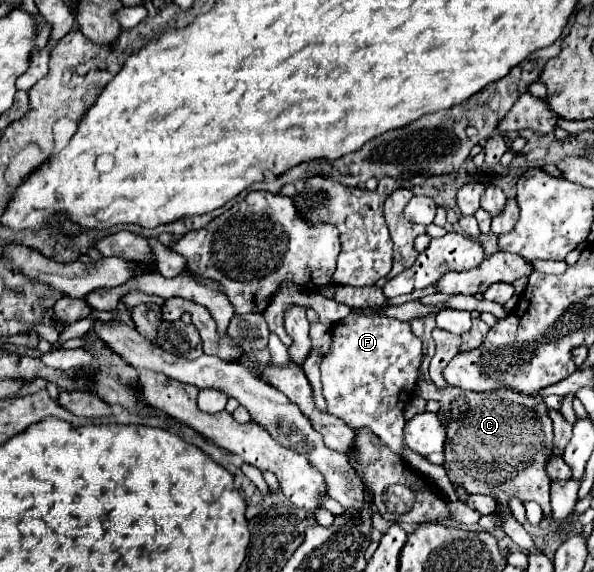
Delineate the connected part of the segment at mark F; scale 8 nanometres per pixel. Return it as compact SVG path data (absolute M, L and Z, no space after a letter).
M348 315L332 327L330 351L324 355L320 365L328 413L336 415L352 429L370 429L388 449L392 449L398 457L402 457L406 465L410 465L406 459L406 447L402 437L402 429L406 423L404 407L414 397L414 389L420 377L420 363L422 341L410 331L408 323L384 315Z

